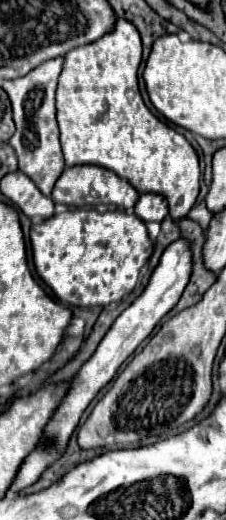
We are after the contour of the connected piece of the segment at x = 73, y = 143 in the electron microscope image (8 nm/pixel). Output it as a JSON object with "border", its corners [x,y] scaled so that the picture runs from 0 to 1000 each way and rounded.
{"border":[[[518,33],[500,60],[447,75],[332,90],[288,106],[279,137],[252,167],[252,233],[270,252],[270,283],[288,317],[447,317],[500,325],[527,340],[571,344],[624,371],[712,371],[748,390],[748,413],[783,425],[836,410],[881,371],[881,306],[845,275],[765,244],[695,229],[624,190],[606,163],[606,133],[624,121],[624,71],[615,60],[562,40]]]}

